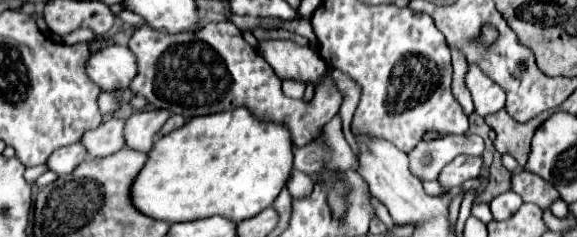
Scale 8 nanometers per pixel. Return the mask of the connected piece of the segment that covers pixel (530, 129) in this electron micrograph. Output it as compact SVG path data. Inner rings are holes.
M501 108L501 112L489 114L485 122L495 130L495 148L497 152L505 154L511 152L519 164L525 164L531 150L531 138L535 130L547 120L547 114L539 114L531 118L529 122L517 122L511 116L507 116L507 110Z

